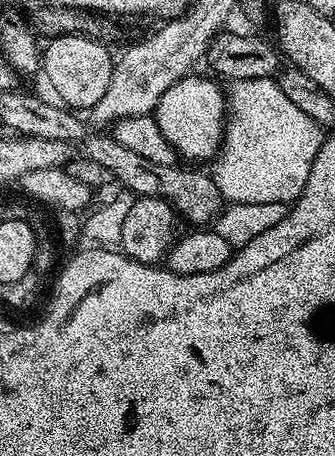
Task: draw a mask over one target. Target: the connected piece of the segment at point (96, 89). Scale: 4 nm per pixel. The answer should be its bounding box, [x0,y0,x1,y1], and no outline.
[42,35,114,109]

